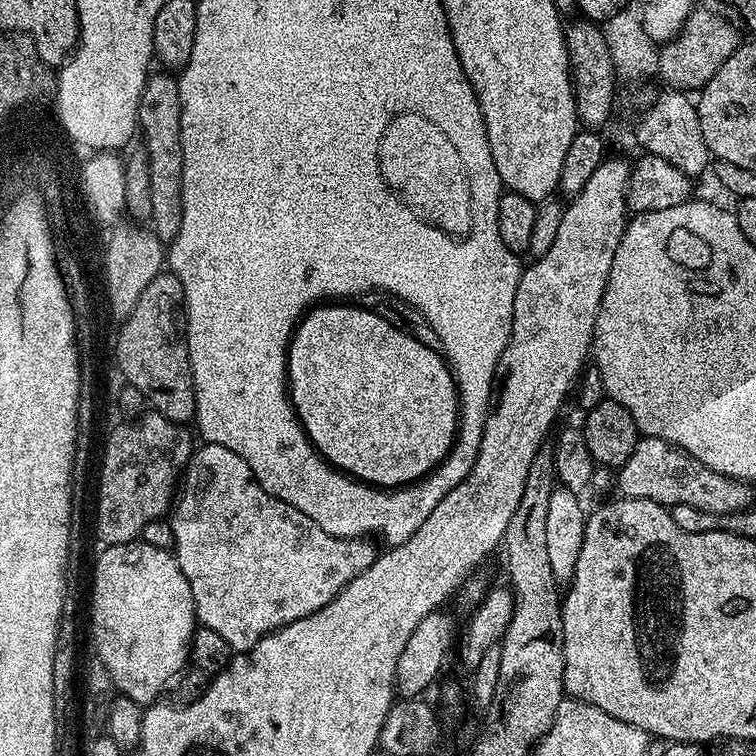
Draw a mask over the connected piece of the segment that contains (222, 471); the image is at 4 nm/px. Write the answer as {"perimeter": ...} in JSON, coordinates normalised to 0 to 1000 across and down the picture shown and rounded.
{"perimeter":[[[274,585],[266,586],[266,589],[266,593],[263,589],[255,597],[254,604],[249,607],[249,616],[241,626],[241,649],[225,677],[225,692],[230,701],[230,734],[241,759],[246,759],[246,770],[251,770],[251,786],[257,786],[261,821],[269,829],[294,839],[294,844],[299,844],[299,849],[312,862],[324,862],[327,857],[337,854],[354,837],[365,836],[384,823],[394,823],[394,817],[405,817],[410,812],[426,807],[426,802],[435,799],[459,772],[468,770],[468,765],[474,765],[474,759],[479,759],[479,754],[484,754],[496,743],[500,725],[496,725],[492,721],[496,718],[487,712],[454,714],[446,709],[431,706],[431,701],[426,701],[415,689],[405,685],[405,680],[399,680],[399,675],[389,675],[389,669],[373,664],[358,656],[352,648],[347,648],[347,643],[339,635],[339,628],[331,622],[331,616],[325,616],[325,611],[320,606],[315,606],[315,601],[310,601],[310,595],[299,595],[299,590]]]}

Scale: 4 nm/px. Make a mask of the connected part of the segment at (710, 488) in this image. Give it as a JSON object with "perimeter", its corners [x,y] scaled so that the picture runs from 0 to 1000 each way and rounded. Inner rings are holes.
{"perimeter":[[[864,577],[843,581],[839,601],[828,606],[825,615],[813,626],[819,655],[833,661],[858,661],[866,667],[918,669],[918,675],[934,675],[939,680],[981,677],[996,671],[996,642],[942,624],[901,593]]]}

